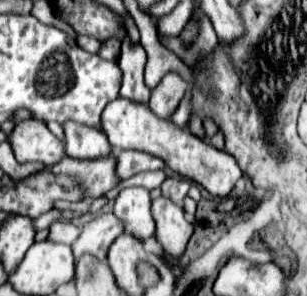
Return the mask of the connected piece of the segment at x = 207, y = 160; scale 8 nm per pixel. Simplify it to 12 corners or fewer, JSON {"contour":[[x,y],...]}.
{"contour":[[117,97],[101,127],[113,149],[163,159],[227,197],[243,175],[227,151]]}

